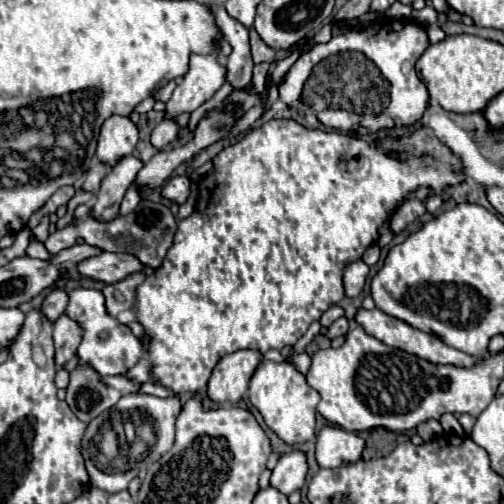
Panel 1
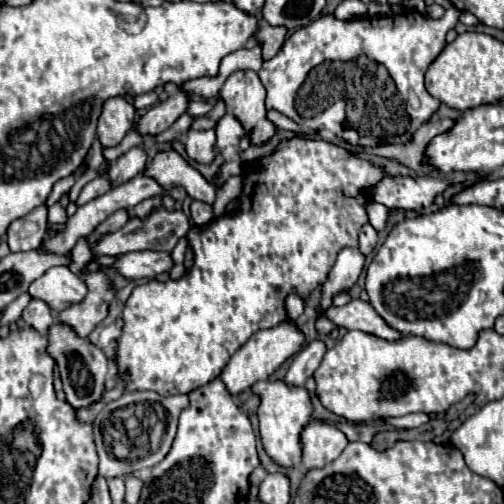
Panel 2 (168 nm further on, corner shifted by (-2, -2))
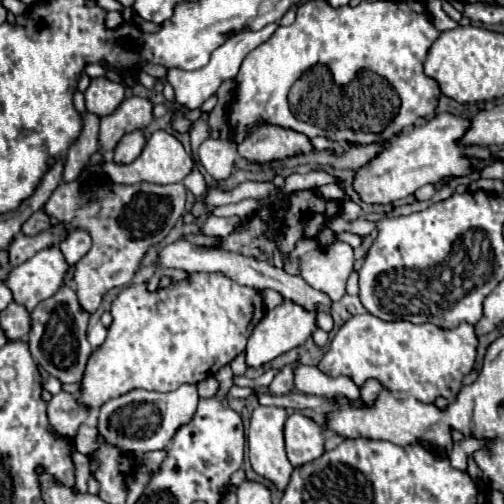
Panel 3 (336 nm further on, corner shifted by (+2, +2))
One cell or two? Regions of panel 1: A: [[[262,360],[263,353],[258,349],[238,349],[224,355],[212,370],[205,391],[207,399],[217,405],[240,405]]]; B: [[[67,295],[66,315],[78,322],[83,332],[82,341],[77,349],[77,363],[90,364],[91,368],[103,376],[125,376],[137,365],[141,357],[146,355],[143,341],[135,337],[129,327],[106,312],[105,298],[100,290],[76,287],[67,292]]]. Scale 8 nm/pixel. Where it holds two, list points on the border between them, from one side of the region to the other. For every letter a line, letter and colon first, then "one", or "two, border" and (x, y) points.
A: one
B: one

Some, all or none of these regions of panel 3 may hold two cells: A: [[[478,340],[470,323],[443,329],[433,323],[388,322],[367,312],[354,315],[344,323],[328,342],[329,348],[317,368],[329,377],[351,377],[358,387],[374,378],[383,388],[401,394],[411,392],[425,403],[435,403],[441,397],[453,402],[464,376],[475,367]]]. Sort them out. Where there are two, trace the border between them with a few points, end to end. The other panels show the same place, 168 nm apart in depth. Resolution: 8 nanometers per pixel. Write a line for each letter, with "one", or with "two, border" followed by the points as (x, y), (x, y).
A: one

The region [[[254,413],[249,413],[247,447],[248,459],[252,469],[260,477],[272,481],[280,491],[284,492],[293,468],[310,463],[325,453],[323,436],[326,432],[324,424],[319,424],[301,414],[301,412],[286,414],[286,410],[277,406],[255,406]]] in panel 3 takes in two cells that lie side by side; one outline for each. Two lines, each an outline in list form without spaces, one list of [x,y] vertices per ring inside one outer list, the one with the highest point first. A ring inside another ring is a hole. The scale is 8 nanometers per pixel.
[[[255,407],[257,409],[254,409],[254,413],[249,413],[250,427],[248,427],[248,434],[246,435],[248,459],[252,469],[260,477],[272,481],[275,487],[284,492],[293,473],[293,466],[289,463],[288,457],[285,454],[284,423],[288,414],[286,414],[286,410],[282,407]]]
[[[290,413],[284,423],[285,454],[295,467],[310,463],[325,453],[323,436],[324,424],[319,424],[301,414]]]

